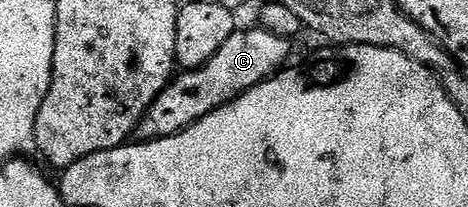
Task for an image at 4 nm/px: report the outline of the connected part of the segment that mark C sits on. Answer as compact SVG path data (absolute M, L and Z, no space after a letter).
M260 27L239 28L201 69L179 72L171 80L166 90L148 107L137 127L137 136L144 141L154 141L158 137L171 137L189 125L195 125L212 111L232 103L279 72L289 62L286 60L290 57L290 47L290 41L280 39L280 35L272 35Z

